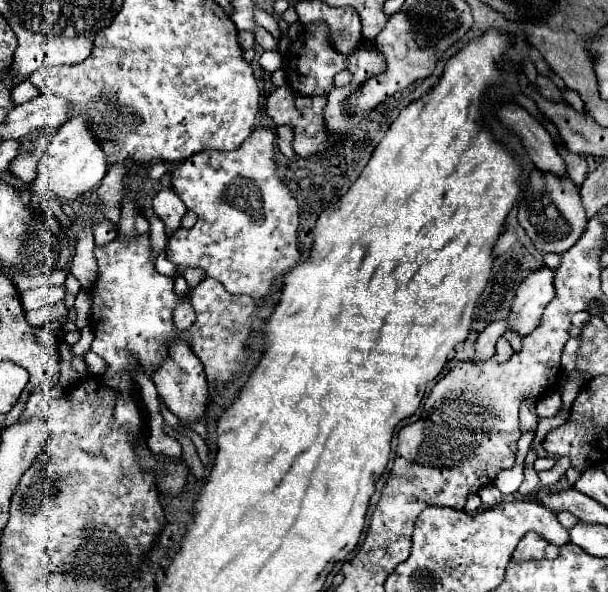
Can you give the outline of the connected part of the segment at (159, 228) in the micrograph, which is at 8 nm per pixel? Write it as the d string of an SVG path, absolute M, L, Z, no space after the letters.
M151 217L149 219L149 223L151 223L151 231L149 231L149 241L151 241L151 261L155 261L159 255L161 255L161 251L163 251L163 247L165 247L165 243L167 243L167 235L165 235L165 225L163 225L163 221L159 221L159 217Z

